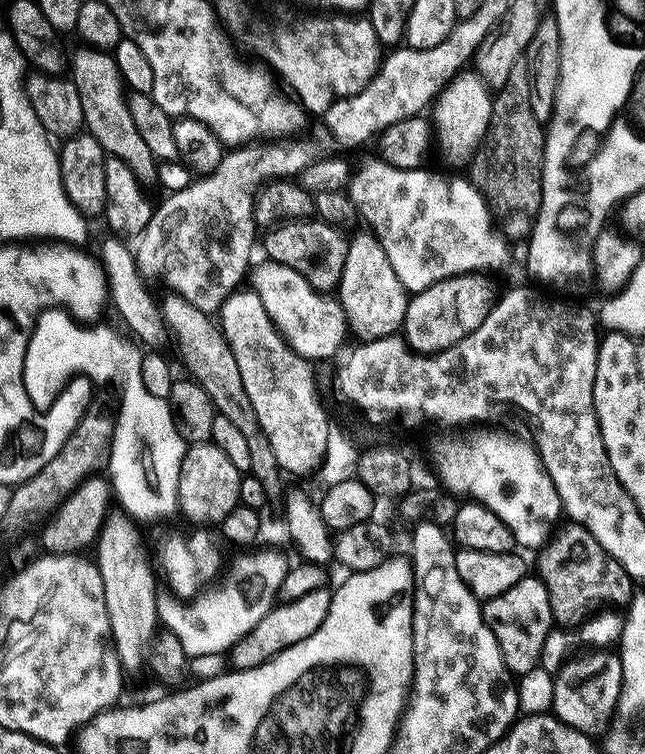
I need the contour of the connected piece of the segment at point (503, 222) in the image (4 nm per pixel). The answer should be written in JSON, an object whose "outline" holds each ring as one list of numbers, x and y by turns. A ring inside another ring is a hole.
{"outline":[[521,58,514,70,510,70,506,86,495,89,488,132,470,160,472,183,487,200,500,231,513,241,531,237,542,206,546,128,538,122,538,118,534,118,534,106,530,106,531,93,530,64,527,59]]}

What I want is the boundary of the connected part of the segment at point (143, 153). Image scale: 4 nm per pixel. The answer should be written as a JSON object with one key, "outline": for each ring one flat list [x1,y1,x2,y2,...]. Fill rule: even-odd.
{"outline":[[79,47,73,52,71,49,70,52,70,79,78,90,78,98,82,98,82,114,87,135,97,140,108,156,126,162,126,166,130,166,141,181,152,180,157,175,158,162,154,154,150,154,145,139,138,132,138,126,131,117,129,93,125,89,115,55,103,48]]}

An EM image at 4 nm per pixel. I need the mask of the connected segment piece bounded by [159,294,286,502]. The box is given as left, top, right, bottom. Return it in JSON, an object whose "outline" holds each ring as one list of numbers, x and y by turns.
{"outline":[[168,294,164,304,159,305,160,313,170,336,176,339,180,347,180,360,188,367,187,375,210,394,210,402,214,402,216,414,227,418,246,438,250,449,251,476,258,478,266,489,269,501,276,502,285,495,285,477,278,466,278,458,274,458,274,450,270,450,270,442,266,434,262,434,262,426,258,426,258,414,254,414,254,406,250,406,250,398,246,395,246,386,242,386,242,373,238,370,238,362,234,362,234,354,226,342,219,323,209,313,198,310,198,306,190,306,186,298]]}

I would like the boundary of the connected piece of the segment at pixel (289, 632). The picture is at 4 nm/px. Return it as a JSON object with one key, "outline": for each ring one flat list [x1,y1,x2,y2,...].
{"outline":[[321,586,310,590,310,594,306,594,302,598,281,603,271,612,265,613,265,616,249,632,244,633,241,639,231,645,231,665,238,670,257,668,270,658,274,658,282,650,310,638,310,634,314,634,322,626,322,622,326,622,326,616,332,606,332,594,333,589,331,587]]}

